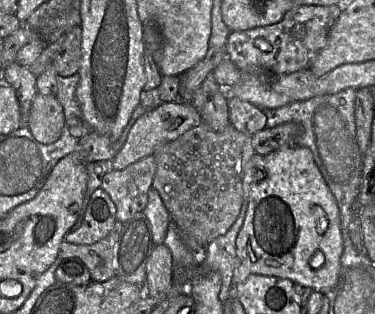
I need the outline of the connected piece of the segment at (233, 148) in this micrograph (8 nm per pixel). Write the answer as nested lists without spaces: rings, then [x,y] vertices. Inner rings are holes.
[[[201,123],[154,151],[152,156],[156,160],[156,172],[152,188],[160,194],[171,220],[179,229],[206,247],[216,237],[225,234],[236,221],[243,203],[245,167],[254,154],[251,136],[238,131],[233,125],[215,131]]]

